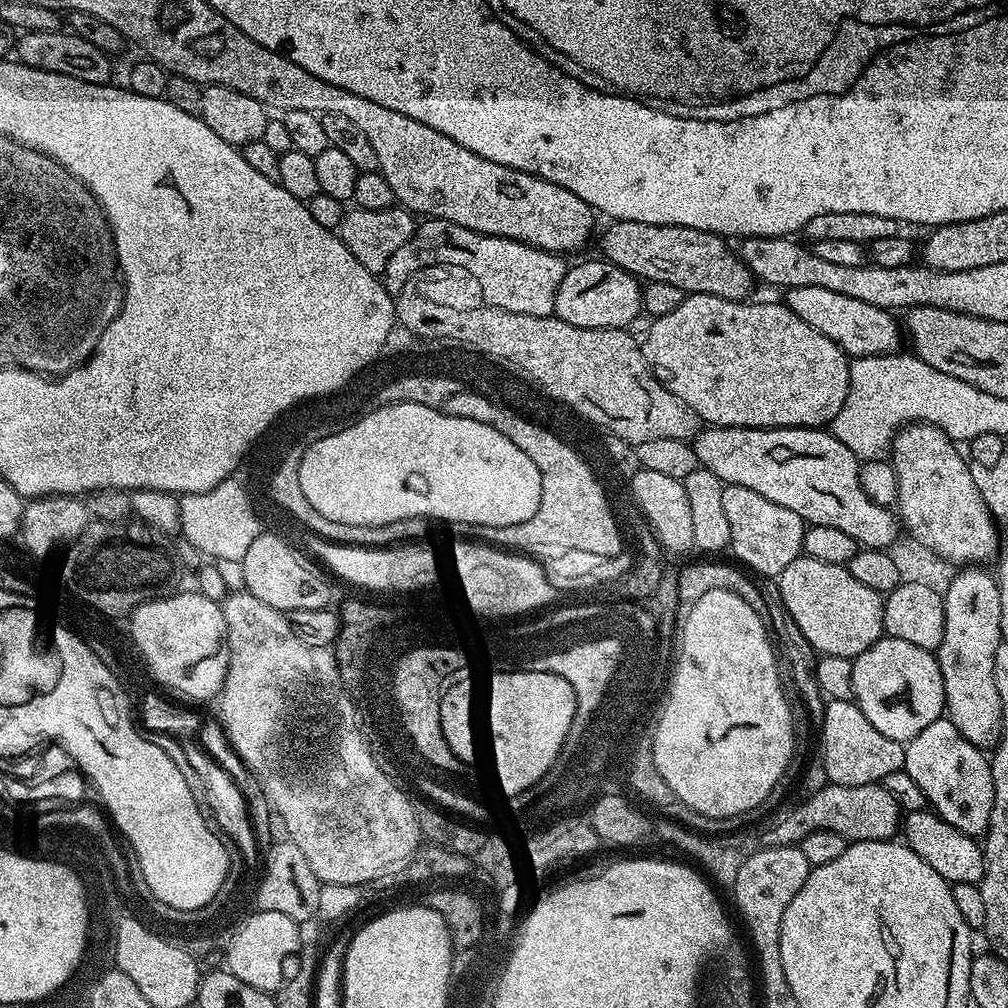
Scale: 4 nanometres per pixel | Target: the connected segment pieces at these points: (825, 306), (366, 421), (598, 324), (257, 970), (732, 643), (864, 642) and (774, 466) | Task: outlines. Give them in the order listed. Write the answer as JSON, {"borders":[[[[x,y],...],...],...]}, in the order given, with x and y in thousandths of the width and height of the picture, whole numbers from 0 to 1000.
{"borders":[[[[815,284],[784,286],[780,294],[785,310],[792,312],[796,319],[808,323],[812,331],[819,331],[819,335],[823,335],[823,339],[831,342],[842,354],[881,353],[885,349],[894,348],[895,325],[880,306],[863,304],[863,300],[854,300],[852,296],[839,296],[839,292],[831,292]]],[[[383,401],[372,404],[364,413],[358,414],[341,425],[339,428],[327,431],[317,438],[312,438],[300,450],[299,462],[296,464],[296,478],[299,479],[300,488],[304,492],[304,498],[319,510],[319,514],[327,514],[327,518],[339,518],[343,522],[359,522],[370,524],[371,522],[383,522],[387,518],[399,518],[407,514],[420,512],[430,518],[466,518],[474,522],[510,522],[530,514],[534,502],[538,498],[538,481],[532,466],[522,455],[522,450],[502,431],[490,427],[490,423],[482,423],[478,419],[466,419],[466,415],[450,415],[443,413],[439,407],[427,403],[415,403],[414,401]]],[[[598,256],[579,258],[576,262],[567,262],[558,276],[558,284],[554,284],[552,293],[551,313],[558,319],[565,319],[565,323],[577,323],[585,327],[594,325],[622,326],[623,321],[637,313],[639,292],[637,282],[621,268]]],[[[252,904],[248,913],[244,915],[244,919],[235,921],[234,926],[230,929],[230,934],[226,936],[224,941],[224,947],[226,947],[225,963],[231,964],[236,970],[240,970],[240,974],[244,974],[244,978],[252,978],[261,984],[273,986],[284,973],[282,955],[295,947],[296,936],[294,937],[294,932],[296,932],[296,926],[290,922],[290,917],[280,908],[269,909],[266,905]]],[[[704,585],[696,589],[696,593],[686,596],[683,612],[679,620],[673,623],[674,637],[681,639],[681,646],[673,647],[675,663],[671,663],[670,679],[667,681],[667,694],[663,694],[663,706],[659,706],[659,714],[655,714],[655,724],[651,725],[651,738],[655,741],[654,756],[657,758],[658,768],[664,775],[664,783],[668,785],[670,793],[676,799],[692,809],[700,809],[703,813],[720,813],[722,810],[737,810],[746,802],[754,802],[761,789],[768,780],[779,772],[778,765],[786,754],[786,738],[788,739],[788,707],[782,703],[782,694],[774,684],[774,667],[770,664],[770,651],[766,648],[763,624],[752,608],[742,600],[732,589],[724,589],[720,585]]],[[[795,550],[788,558],[784,558],[784,562],[780,562],[780,565],[774,567],[772,578],[772,594],[782,614],[813,651],[834,651],[845,655],[863,645],[863,641],[867,641],[867,637],[871,637],[878,630],[874,588],[863,585],[863,581],[855,581],[855,577],[851,577],[851,573],[847,573],[847,569],[843,569],[836,560],[812,558],[812,554]]],[[[702,423],[690,432],[690,436],[686,438],[686,442],[690,448],[691,457],[697,463],[703,464],[719,480],[740,482],[740,486],[748,486],[748,490],[756,490],[756,494],[764,494],[764,498],[772,498],[772,502],[780,502],[780,506],[788,506],[788,510],[795,512],[803,521],[827,522],[827,526],[835,526],[837,529],[843,530],[843,534],[847,534],[850,541],[859,544],[875,544],[881,546],[891,536],[891,531],[889,531],[889,524],[891,528],[890,513],[886,509],[884,512],[881,509],[884,507],[878,501],[867,498],[859,490],[859,486],[855,486],[855,482],[853,481],[854,457],[850,456],[849,451],[843,446],[839,446],[839,442],[835,442],[835,438],[831,438],[831,435],[827,435],[824,428],[814,427],[813,425],[712,425]]]]}

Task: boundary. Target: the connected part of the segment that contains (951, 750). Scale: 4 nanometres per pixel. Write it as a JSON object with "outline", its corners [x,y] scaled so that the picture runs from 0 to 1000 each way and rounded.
{"outline":[[[934,712],[923,716],[915,728],[911,728],[905,734],[897,738],[897,765],[911,778],[911,781],[921,793],[924,805],[931,807],[942,819],[950,819],[954,827],[959,829],[975,830],[980,824],[980,816],[986,800],[986,772],[984,771],[984,759],[981,751],[958,732],[946,720],[946,716],[939,712]]]}

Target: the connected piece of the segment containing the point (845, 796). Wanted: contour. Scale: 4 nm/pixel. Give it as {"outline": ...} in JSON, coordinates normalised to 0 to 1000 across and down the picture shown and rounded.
{"outline":[[[820,777],[817,782],[812,784],[808,789],[795,793],[795,798],[787,806],[782,806],[762,826],[756,829],[757,836],[765,839],[767,837],[789,837],[793,838],[800,827],[819,823],[831,827],[837,833],[848,835],[850,833],[883,833],[894,824],[895,803],[888,794],[883,784],[877,782],[876,777],[860,778],[859,780],[831,780]]]}

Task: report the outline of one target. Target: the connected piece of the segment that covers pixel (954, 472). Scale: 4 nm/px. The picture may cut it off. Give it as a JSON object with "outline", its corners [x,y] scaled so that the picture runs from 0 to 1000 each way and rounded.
{"outline":[[[898,421],[889,430],[883,445],[883,459],[887,470],[891,474],[891,490],[888,503],[891,507],[891,516],[902,528],[906,537],[914,539],[926,551],[939,556],[945,562],[976,562],[979,556],[992,547],[992,528],[989,517],[986,515],[979,498],[967,481],[961,457],[950,445],[949,438],[943,435],[928,421]]]}

